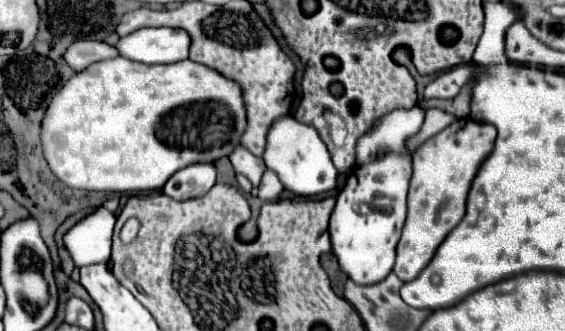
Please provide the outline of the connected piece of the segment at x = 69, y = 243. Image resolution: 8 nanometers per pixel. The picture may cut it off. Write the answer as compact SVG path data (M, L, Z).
M100 207L64 235L64 245L70 251L76 267L110 261L114 223L116 217L108 209Z

